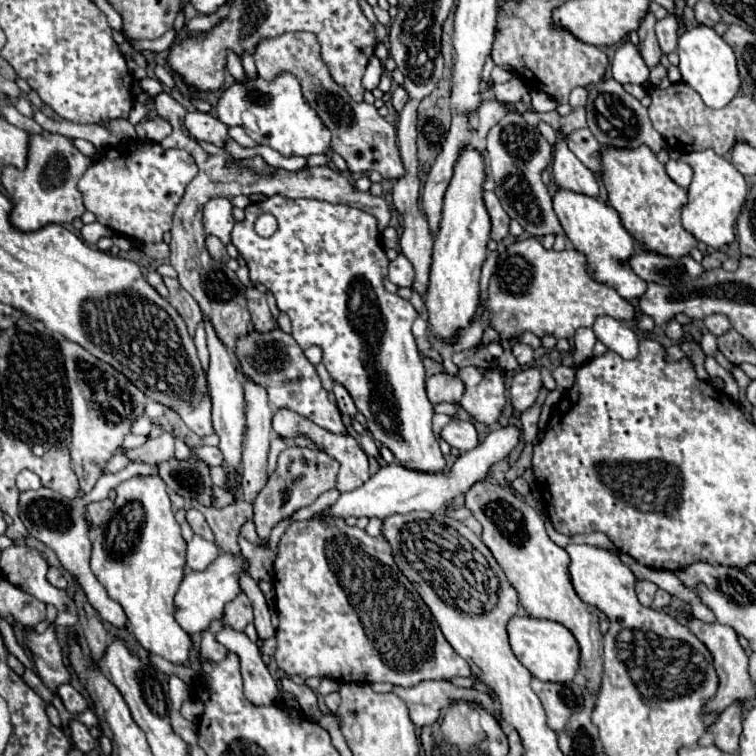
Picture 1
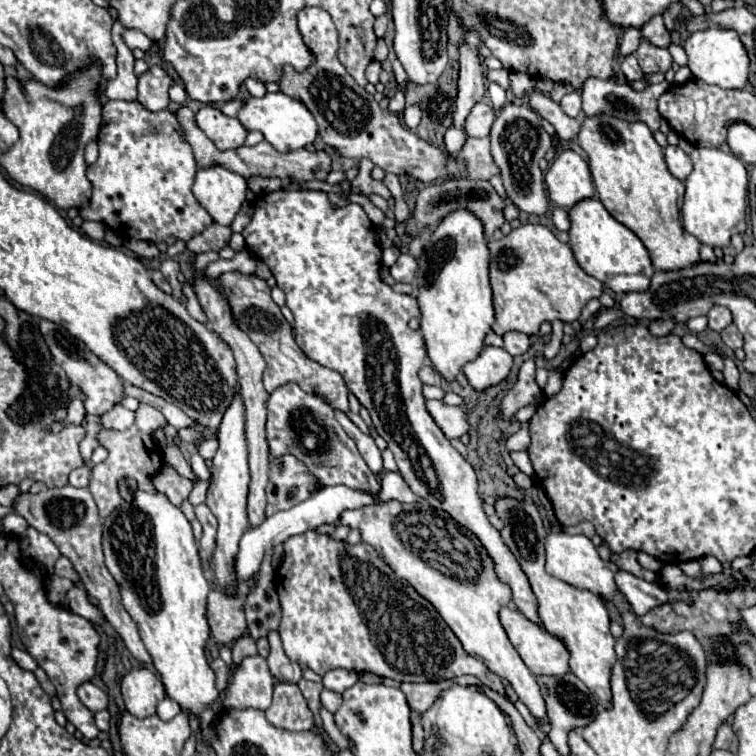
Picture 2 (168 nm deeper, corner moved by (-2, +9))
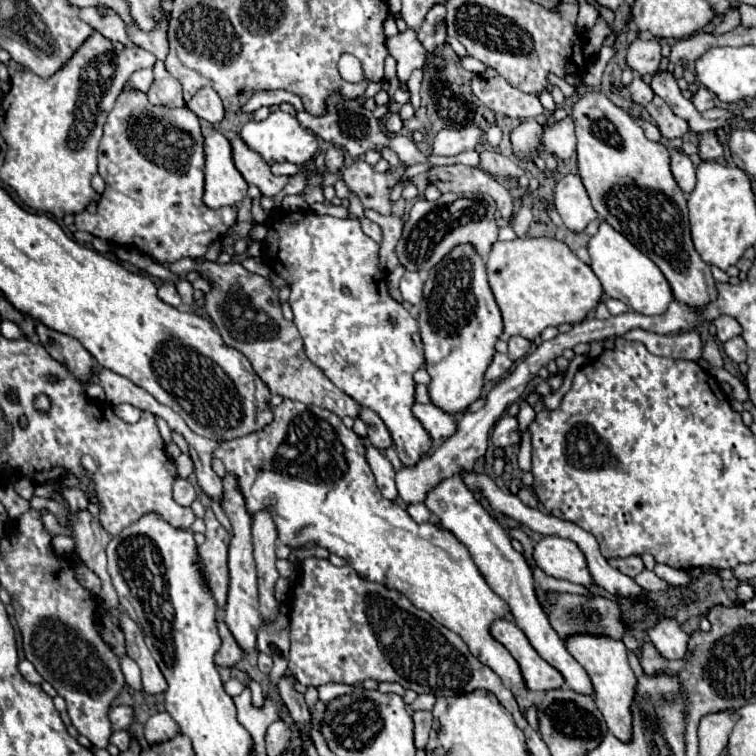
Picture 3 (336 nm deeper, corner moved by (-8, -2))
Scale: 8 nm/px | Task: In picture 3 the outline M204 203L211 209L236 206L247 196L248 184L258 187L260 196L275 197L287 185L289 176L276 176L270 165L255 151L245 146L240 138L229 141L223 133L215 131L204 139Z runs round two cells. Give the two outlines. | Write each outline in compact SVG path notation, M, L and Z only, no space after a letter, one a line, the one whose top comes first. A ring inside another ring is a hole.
M215 131L204 139L204 203L211 209L236 206L247 196L248 184L233 160L229 139Z
M240 138L230 141L233 160L239 173L247 184L258 187L260 196L275 197L287 185L289 176L276 176L271 172L270 165L265 162L255 151L245 146Z

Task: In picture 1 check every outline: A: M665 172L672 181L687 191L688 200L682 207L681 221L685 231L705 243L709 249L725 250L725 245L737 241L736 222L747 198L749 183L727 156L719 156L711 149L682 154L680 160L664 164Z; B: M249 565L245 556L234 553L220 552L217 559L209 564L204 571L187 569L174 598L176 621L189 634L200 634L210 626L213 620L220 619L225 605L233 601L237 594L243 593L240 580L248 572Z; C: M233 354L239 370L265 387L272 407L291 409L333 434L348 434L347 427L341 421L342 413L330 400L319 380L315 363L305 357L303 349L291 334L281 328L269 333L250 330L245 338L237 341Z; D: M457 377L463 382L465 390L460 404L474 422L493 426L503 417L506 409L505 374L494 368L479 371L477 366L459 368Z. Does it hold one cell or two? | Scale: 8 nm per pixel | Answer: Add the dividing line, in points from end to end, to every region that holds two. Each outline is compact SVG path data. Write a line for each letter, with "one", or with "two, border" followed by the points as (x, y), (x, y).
A: two, border (680, 160), (684, 161), (692, 171), (692, 179), (687, 189)
B: one
C: one
D: one

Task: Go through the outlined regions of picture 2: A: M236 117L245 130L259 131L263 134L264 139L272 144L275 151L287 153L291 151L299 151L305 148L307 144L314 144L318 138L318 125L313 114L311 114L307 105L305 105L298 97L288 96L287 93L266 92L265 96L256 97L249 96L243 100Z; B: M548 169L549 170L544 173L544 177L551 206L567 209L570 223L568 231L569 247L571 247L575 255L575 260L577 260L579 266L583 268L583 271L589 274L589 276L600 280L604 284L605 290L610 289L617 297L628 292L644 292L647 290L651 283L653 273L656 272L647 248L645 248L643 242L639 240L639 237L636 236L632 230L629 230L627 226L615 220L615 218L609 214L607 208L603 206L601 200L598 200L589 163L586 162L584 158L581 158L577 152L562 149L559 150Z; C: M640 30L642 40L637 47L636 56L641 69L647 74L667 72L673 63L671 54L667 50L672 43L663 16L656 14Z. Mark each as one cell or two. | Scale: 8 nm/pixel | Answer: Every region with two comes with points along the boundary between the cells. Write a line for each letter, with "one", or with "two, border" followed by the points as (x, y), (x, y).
A: one
B: two, border (597, 197), (579, 199), (567, 209)
C: two, border (642, 39), (647, 39), (653, 44), (666, 49)

